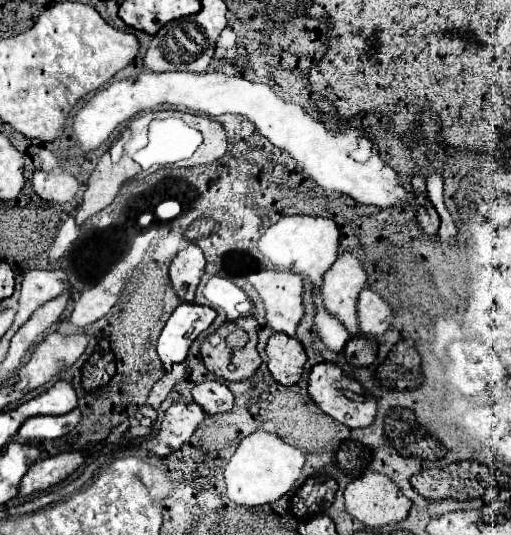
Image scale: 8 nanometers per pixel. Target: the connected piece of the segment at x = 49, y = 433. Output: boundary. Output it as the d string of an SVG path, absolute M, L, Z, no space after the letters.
M73 409L65 415L39 415L39 417L29 417L21 429L19 429L19 437L25 443L37 443L37 441L51 441L51 439L59 439L63 435L67 435L81 419L79 409Z

